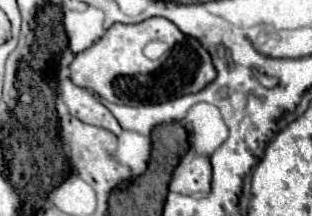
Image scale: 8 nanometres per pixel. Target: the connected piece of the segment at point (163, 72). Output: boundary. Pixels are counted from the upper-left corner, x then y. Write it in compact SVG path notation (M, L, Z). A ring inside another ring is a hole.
M148 18L140 24L114 24L108 32L84 52L76 54L70 64L70 78L74 84L88 88L114 104L158 104L184 94L202 90L216 78L216 68L208 50L192 36L180 32L180 28L166 18ZM150 42L168 44L168 54L158 60L150 60L144 54Z

